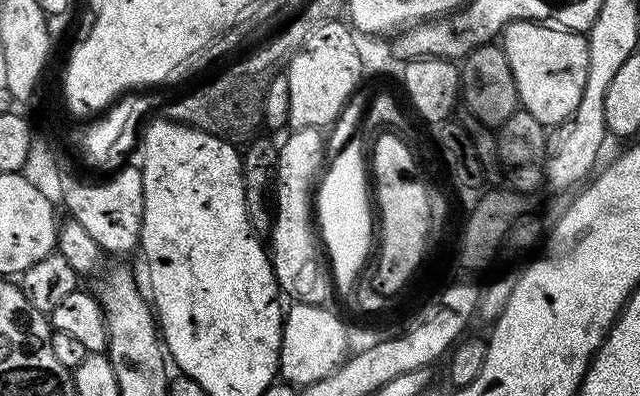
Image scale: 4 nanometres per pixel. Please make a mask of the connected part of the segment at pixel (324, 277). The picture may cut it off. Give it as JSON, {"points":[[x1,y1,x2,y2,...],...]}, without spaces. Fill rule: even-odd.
{"points":[[297,128,286,133,287,141,278,145,279,160,273,177,275,204,269,255,275,270,275,280,284,297,301,304,323,306,333,293,333,276,329,271,329,260,321,247,317,235,317,224,313,219,313,197,317,192,317,181,325,168,323,160,323,135,318,128]]}

